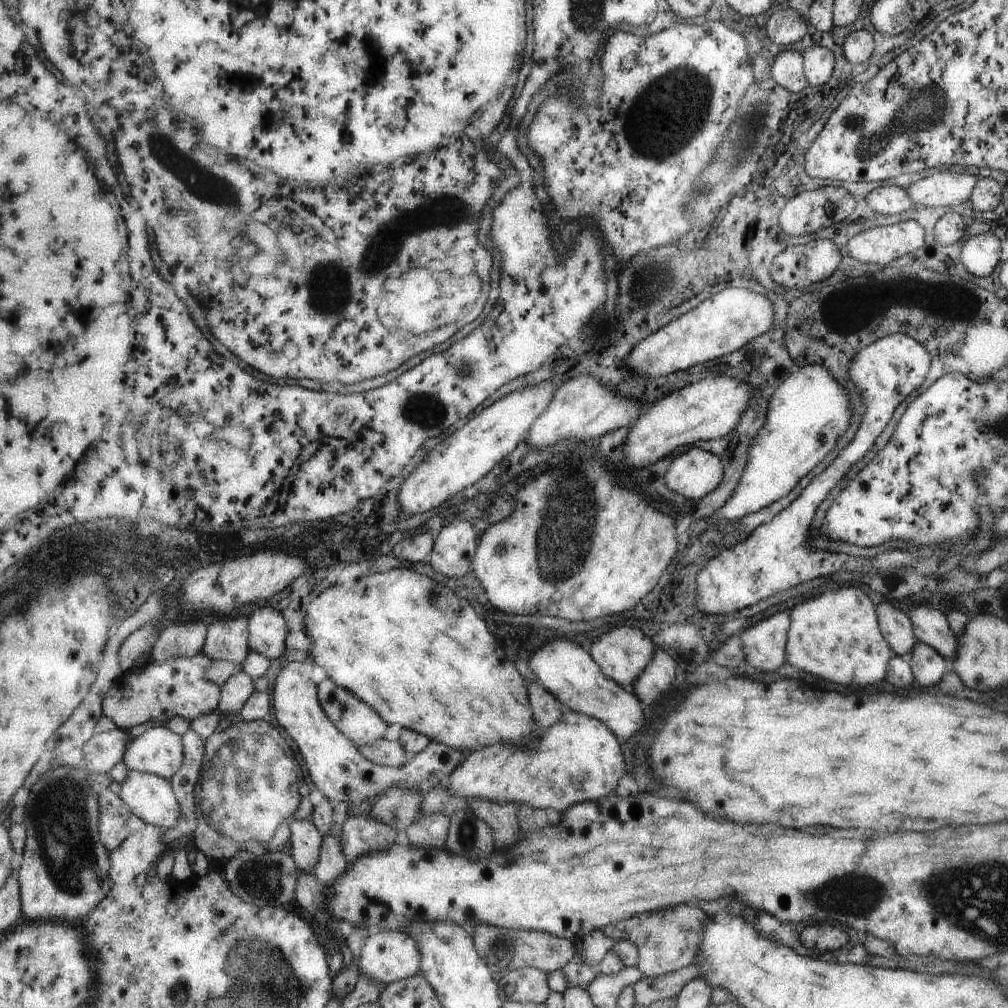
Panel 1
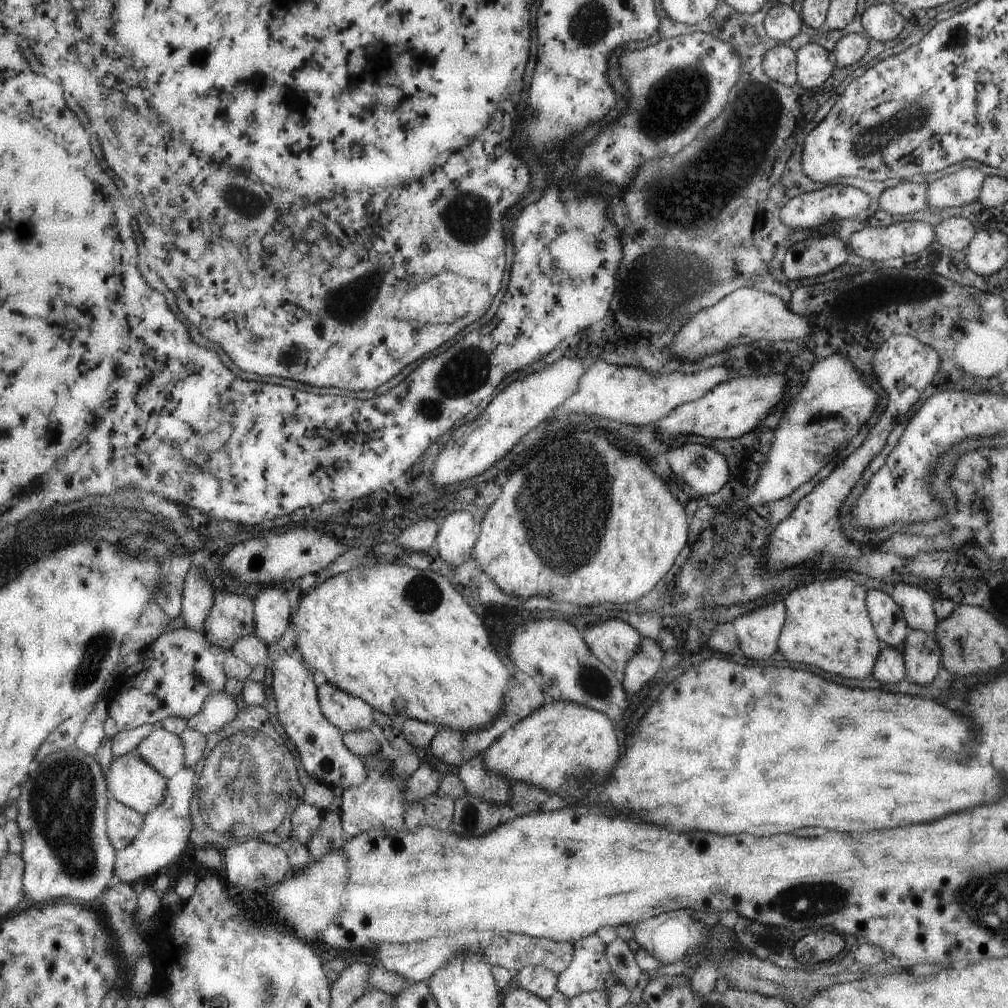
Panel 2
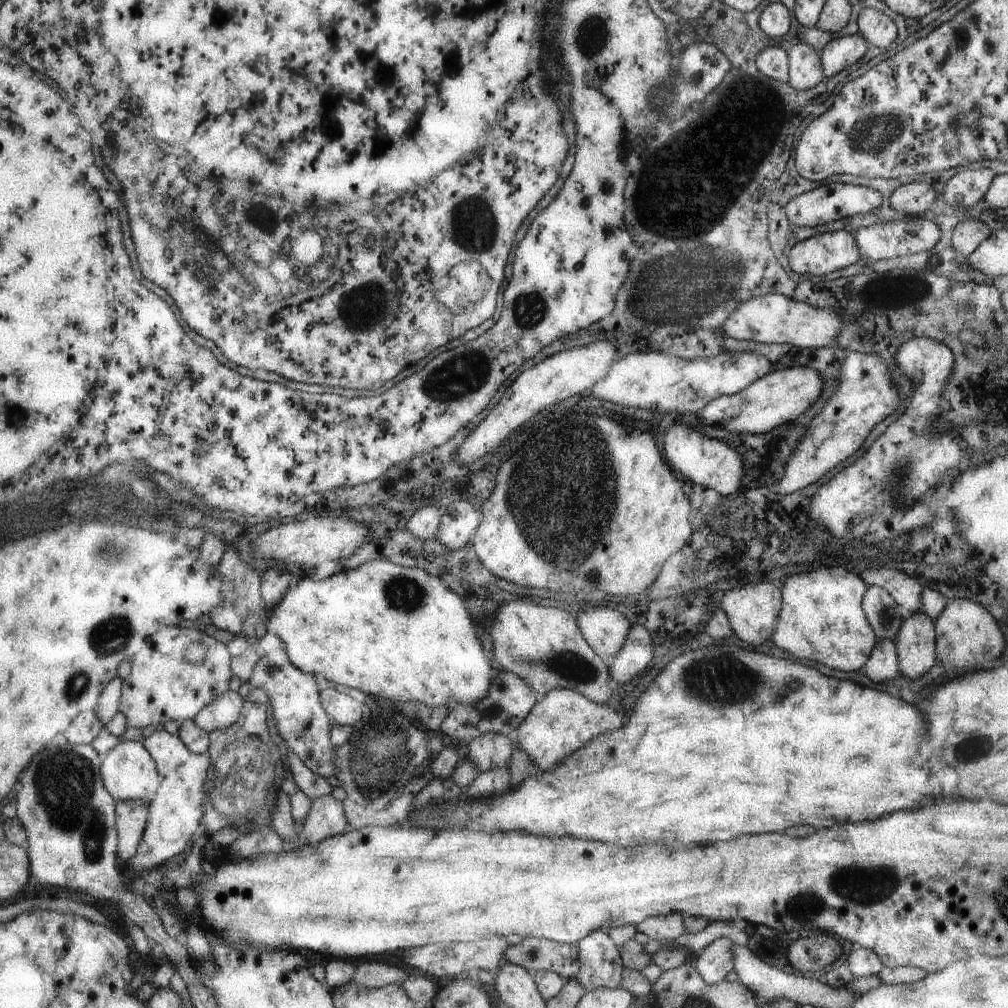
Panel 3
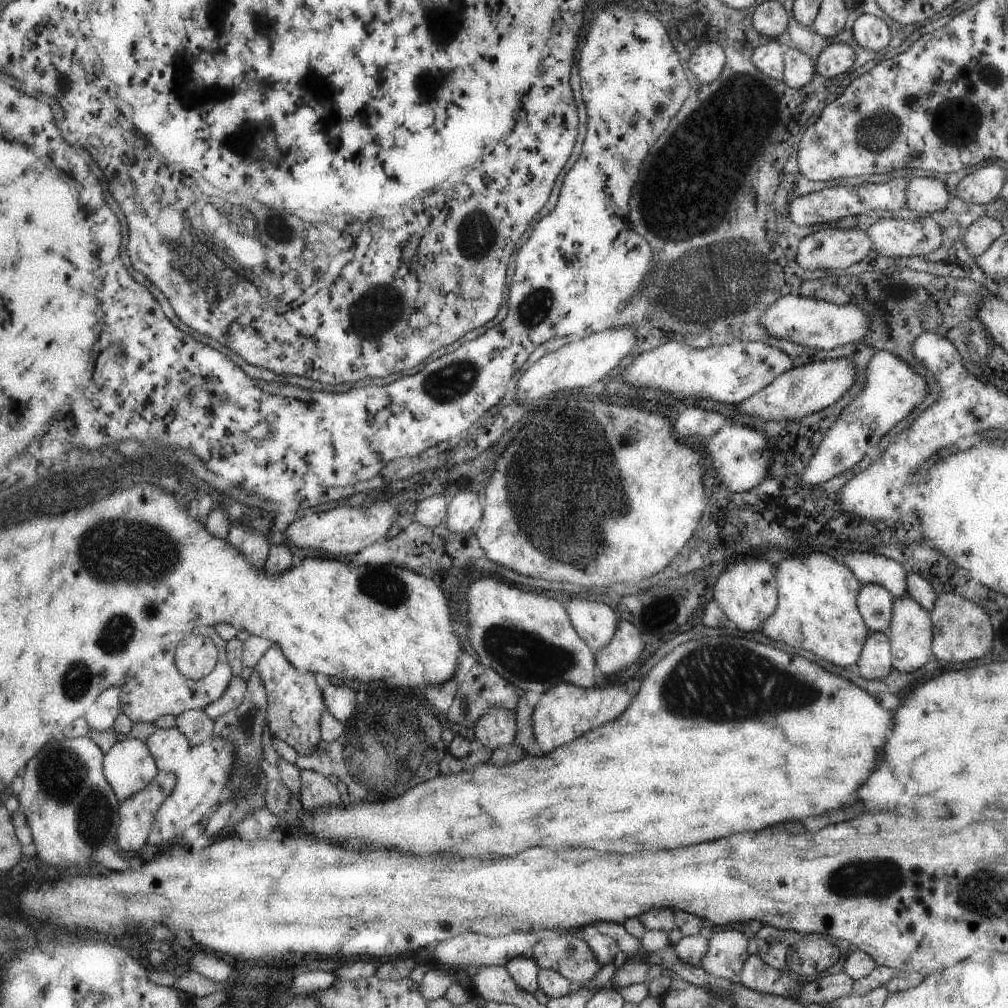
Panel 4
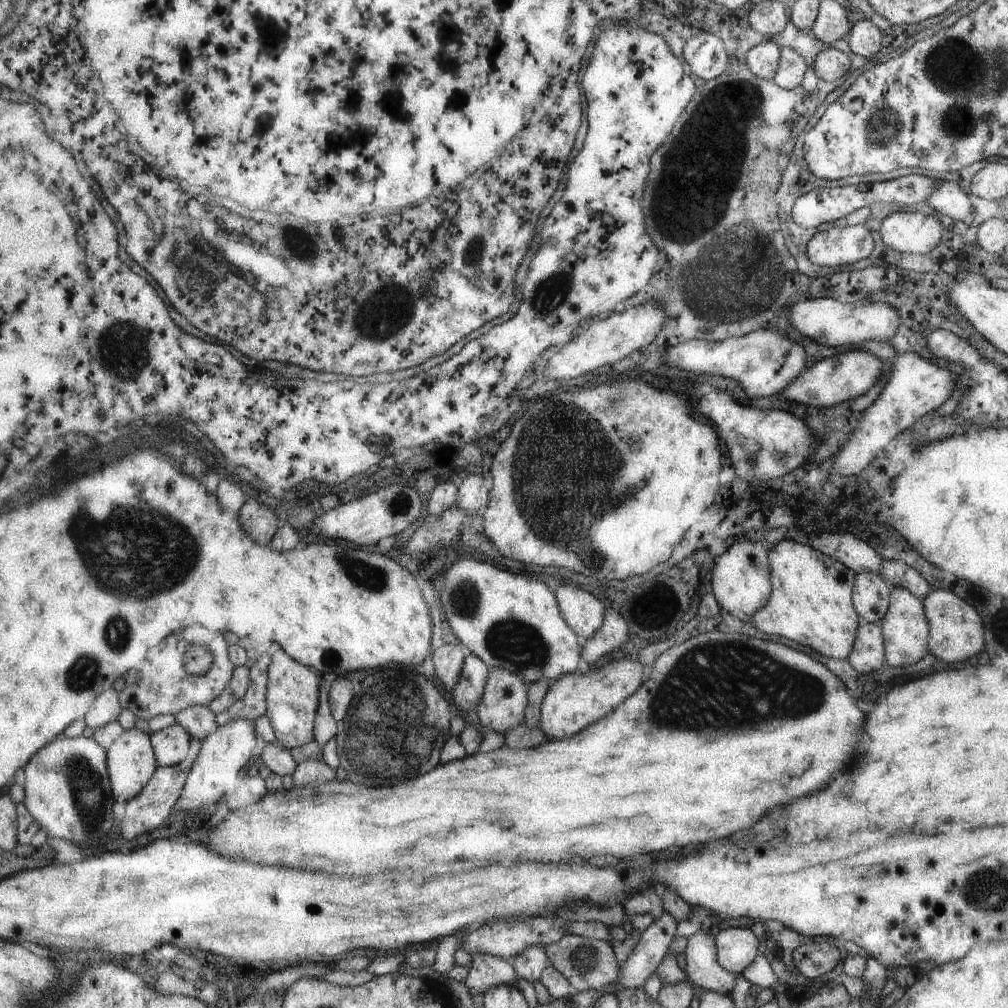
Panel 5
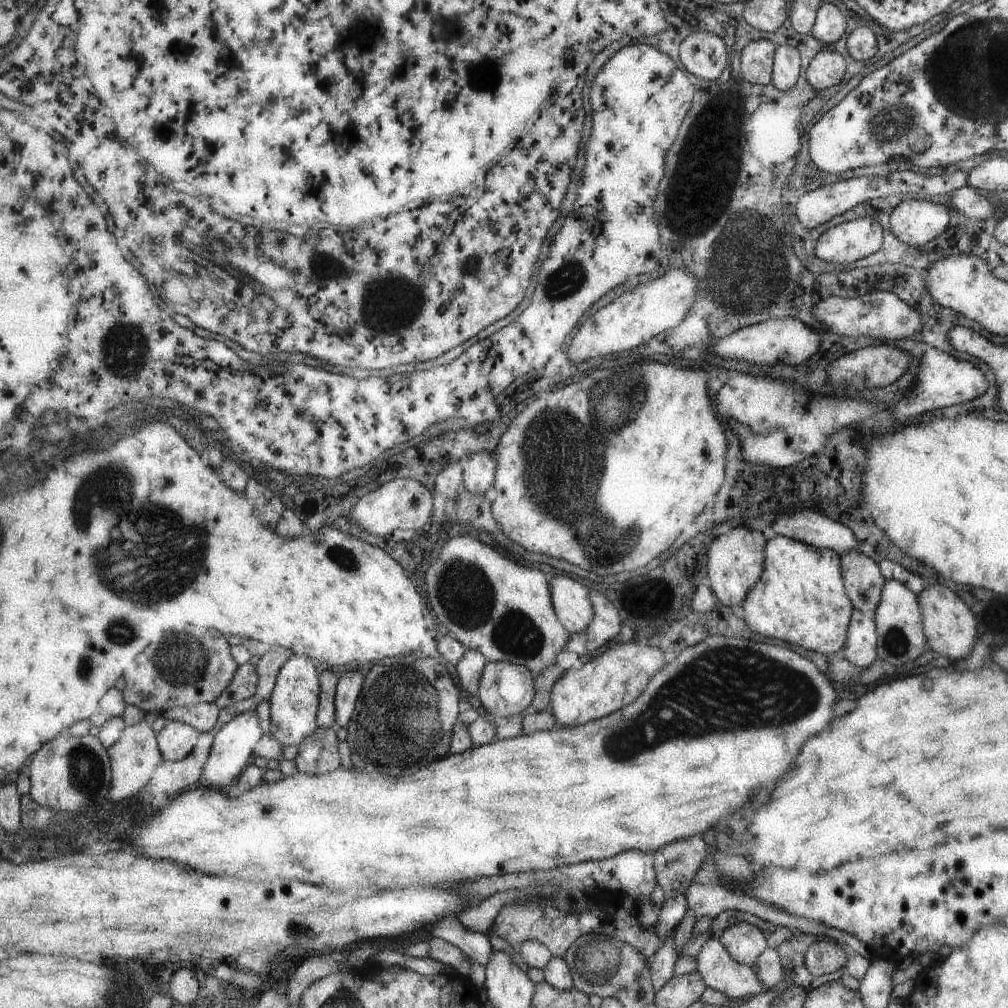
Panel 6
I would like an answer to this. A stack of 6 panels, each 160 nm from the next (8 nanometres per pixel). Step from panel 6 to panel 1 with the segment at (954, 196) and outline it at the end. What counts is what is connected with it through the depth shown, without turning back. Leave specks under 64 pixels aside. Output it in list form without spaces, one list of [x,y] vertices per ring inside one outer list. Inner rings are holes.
[[[879,186],[864,197],[867,208],[879,214],[894,215],[914,207],[907,192],[899,186]]]

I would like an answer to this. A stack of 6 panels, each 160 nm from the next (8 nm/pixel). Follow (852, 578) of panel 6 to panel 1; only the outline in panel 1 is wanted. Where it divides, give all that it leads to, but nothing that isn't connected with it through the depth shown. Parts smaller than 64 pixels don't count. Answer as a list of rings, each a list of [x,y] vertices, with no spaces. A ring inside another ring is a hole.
[[[883,597],[876,606],[877,618],[880,620],[882,634],[894,654],[904,655],[910,652],[916,640],[910,618],[894,605],[891,600]]]

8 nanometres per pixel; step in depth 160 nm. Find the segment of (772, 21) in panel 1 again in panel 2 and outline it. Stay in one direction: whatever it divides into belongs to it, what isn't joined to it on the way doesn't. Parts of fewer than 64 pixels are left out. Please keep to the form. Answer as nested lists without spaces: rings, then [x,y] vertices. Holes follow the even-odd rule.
[[[780,2],[766,12],[762,25],[766,35],[777,42],[787,42],[799,32],[801,18],[789,5]]]

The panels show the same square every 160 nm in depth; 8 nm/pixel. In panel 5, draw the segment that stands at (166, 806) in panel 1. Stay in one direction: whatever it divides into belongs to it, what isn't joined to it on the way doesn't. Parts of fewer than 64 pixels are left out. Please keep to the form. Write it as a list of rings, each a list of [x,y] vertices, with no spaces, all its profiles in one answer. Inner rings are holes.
[[[136,727],[124,730],[123,734],[115,740],[113,746],[108,748],[108,769],[114,798],[117,802],[128,803],[132,798],[135,798],[152,780],[158,768],[151,732],[145,732]]]

